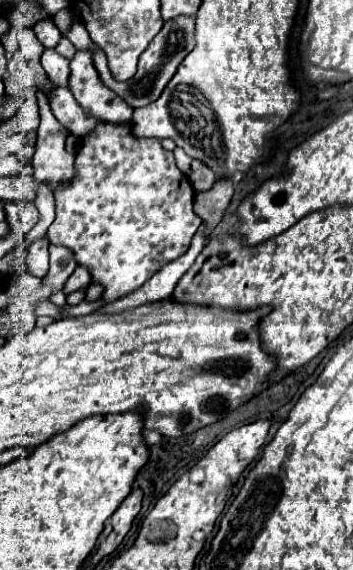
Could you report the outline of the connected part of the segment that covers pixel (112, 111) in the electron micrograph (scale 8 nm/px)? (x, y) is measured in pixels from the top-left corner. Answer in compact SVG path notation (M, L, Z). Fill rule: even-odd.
M76 53L70 61L68 87L82 109L94 117L102 117L106 123L128 123L132 119L132 109L100 81L90 53Z

